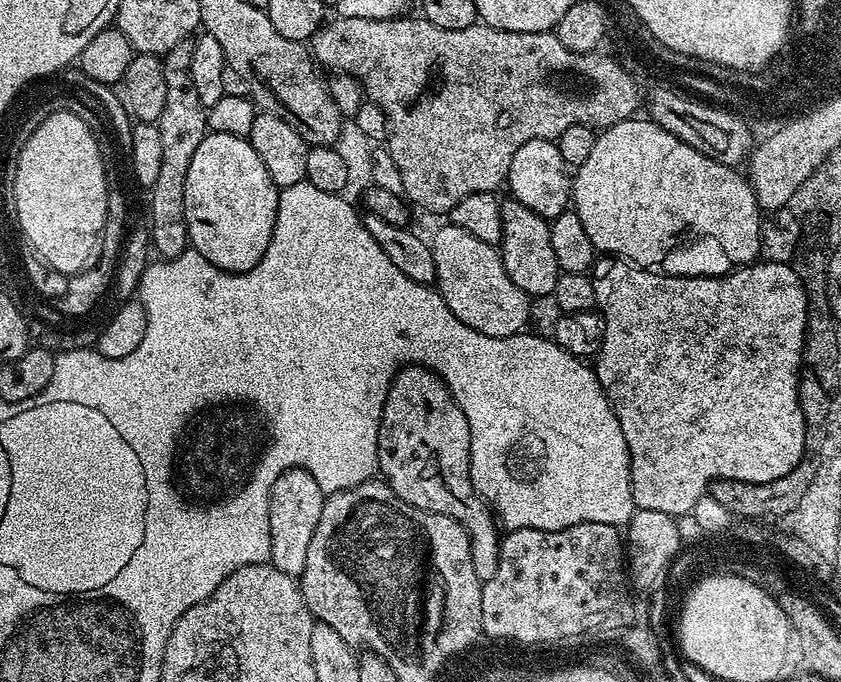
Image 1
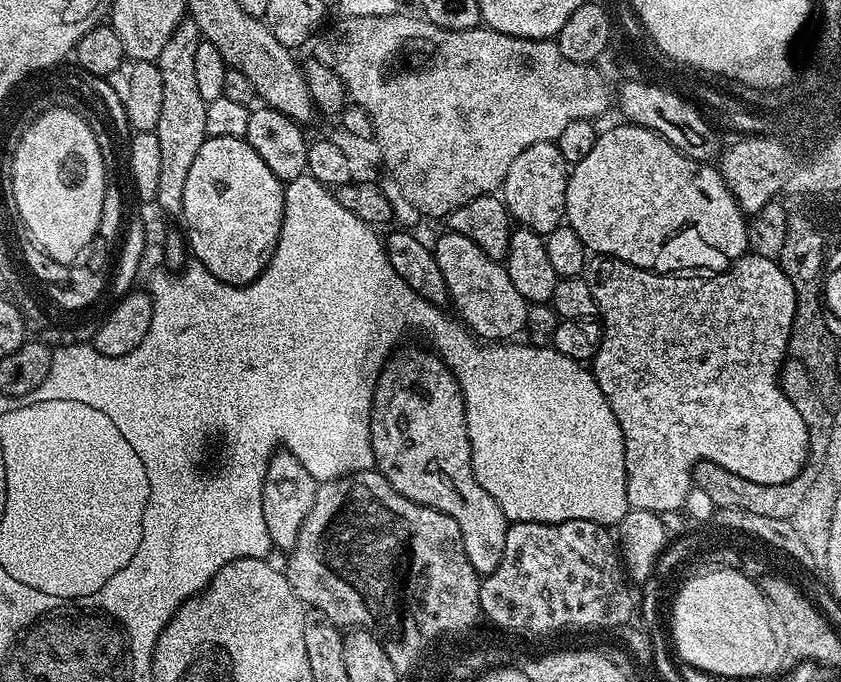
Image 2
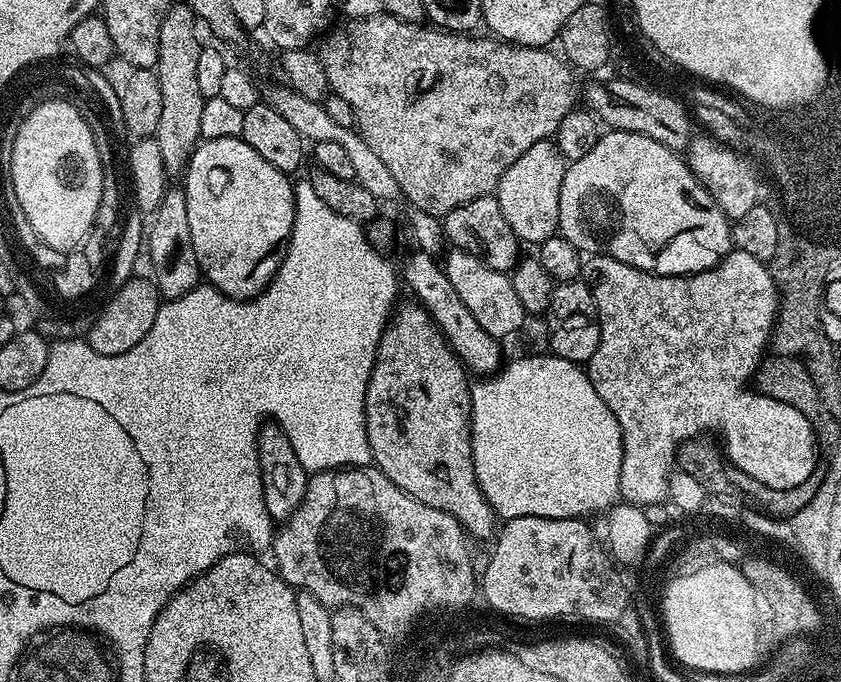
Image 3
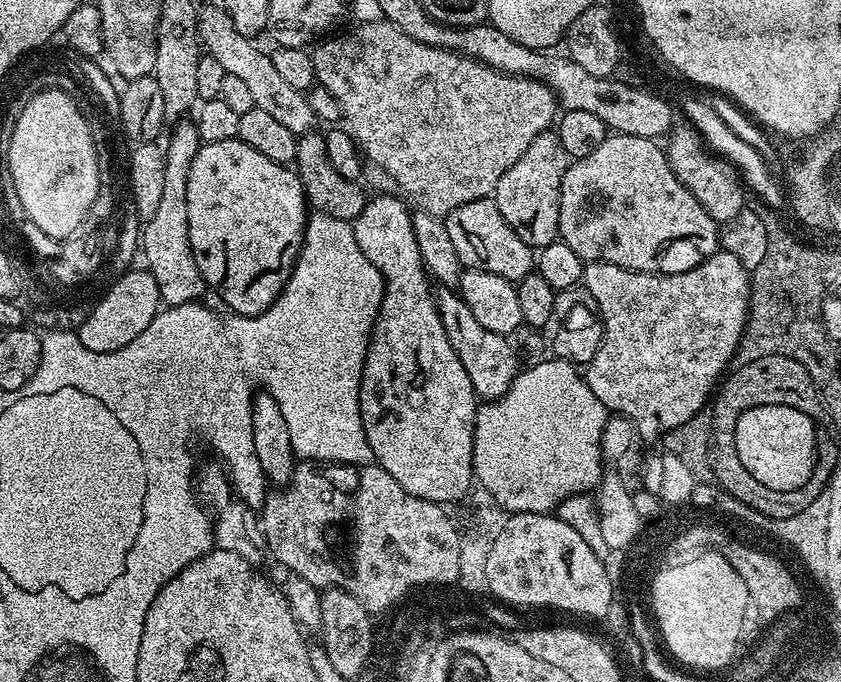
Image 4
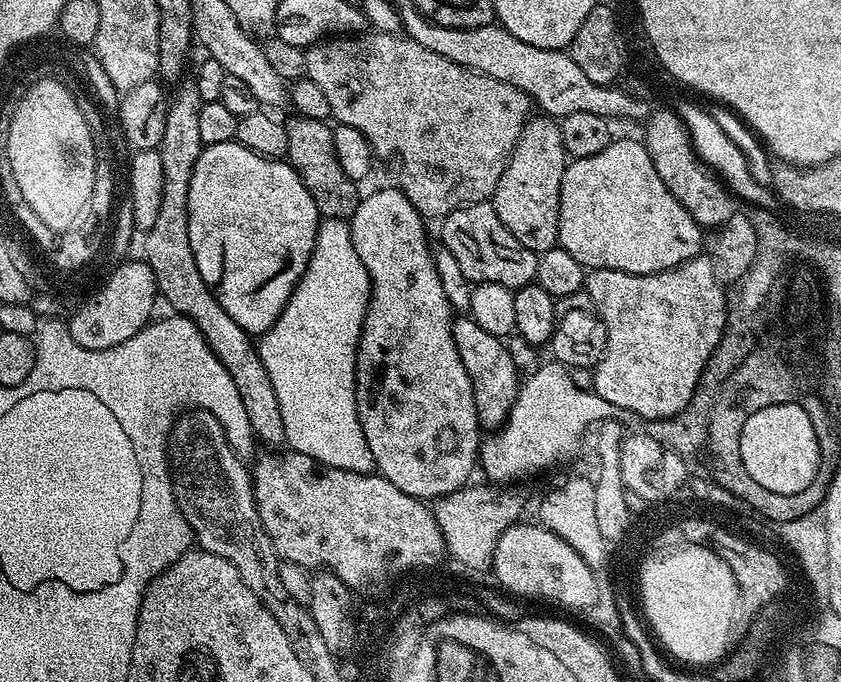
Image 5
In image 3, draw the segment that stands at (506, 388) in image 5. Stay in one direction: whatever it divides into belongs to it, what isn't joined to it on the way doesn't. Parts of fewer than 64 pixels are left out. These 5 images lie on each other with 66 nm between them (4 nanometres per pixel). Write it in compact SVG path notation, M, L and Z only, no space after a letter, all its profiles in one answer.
M419 250L412 253L404 260L404 272L402 268L402 280L408 283L408 288L413 292L420 307L425 308L430 314L432 321L440 327L444 339L452 348L452 352L459 357L464 366L475 375L493 375L503 365L501 341L490 334L474 319L474 314L466 307L466 302L454 290L450 278L446 278L444 265L437 257L426 254Z

